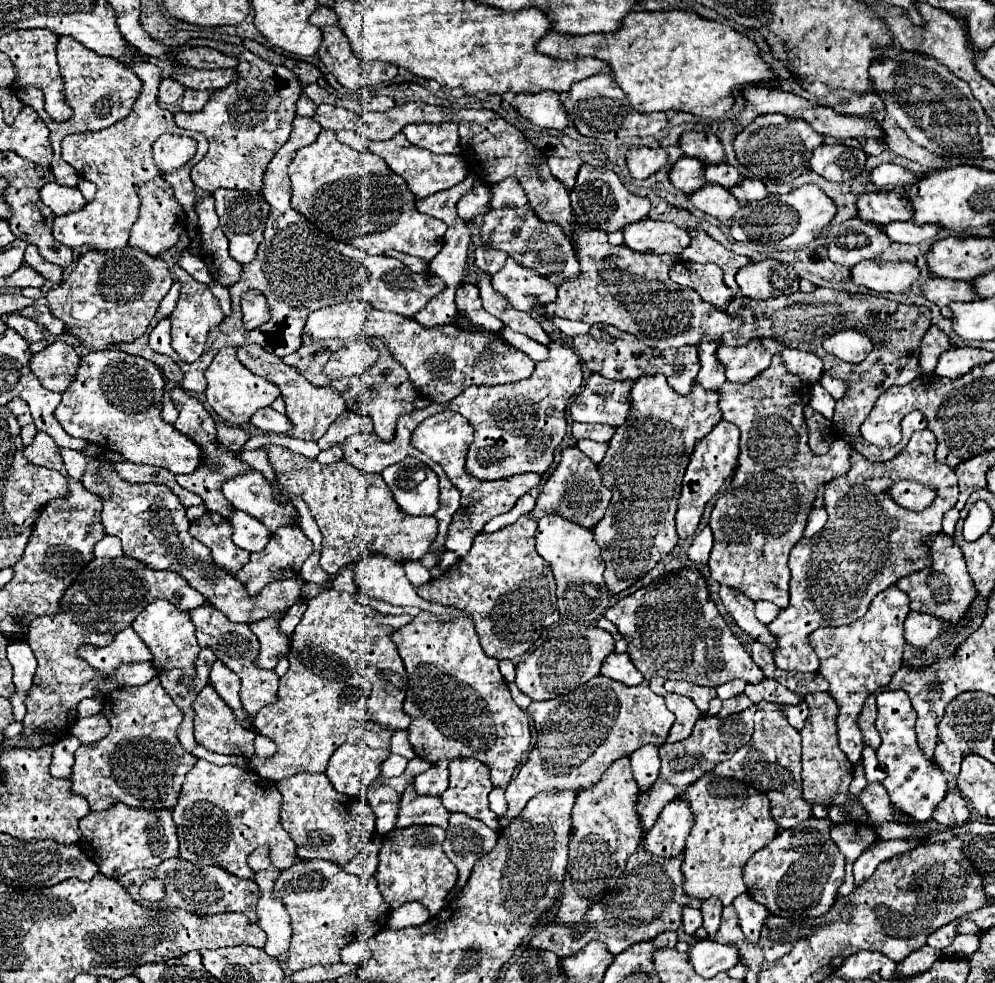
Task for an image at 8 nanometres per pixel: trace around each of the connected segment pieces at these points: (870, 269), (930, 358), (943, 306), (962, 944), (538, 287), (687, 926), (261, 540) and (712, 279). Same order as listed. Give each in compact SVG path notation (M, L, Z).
M861 261L851 269L851 277L855 285L865 285L871 291L877 293L905 293L911 289L911 285L919 279L919 269L913 267L913 263L901 261L901 263L891 263L891 261Z
M931 325L929 331L925 333L923 341L921 341L921 357L919 357L921 369L923 369L925 373L933 373L939 355L941 355L943 351L947 351L949 347L951 347L949 337L947 337L937 325Z
M935 277L935 279L929 279L927 283L923 283L921 289L929 301L939 305L943 317L951 317L949 305L953 301L975 301L977 299L975 287L969 281L953 281L953 279Z
M955 935L953 943L945 947L943 955L945 957L961 957L961 955L971 955L979 947L979 937L975 935Z
M511 257L505 261L503 269L491 277L491 283L509 305L527 313L533 313L535 305L545 305L557 297L557 287L549 279L537 275L533 267L521 267Z
M693 907L683 909L683 929L685 933L693 933L701 927L701 911Z
M235 509L229 515L229 523L233 527L233 541L241 549L247 549L249 553L257 553L265 549L265 545L269 543L271 531L261 521L255 521L251 515Z
M679 261L671 269L669 275L675 283L695 289L703 297L703 301L707 301L719 309L727 307L727 303L733 299L729 287L725 287L719 265L713 265L713 263L701 265L701 263Z

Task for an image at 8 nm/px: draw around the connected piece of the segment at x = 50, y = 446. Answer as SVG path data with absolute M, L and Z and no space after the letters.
M41 431L35 435L33 443L25 447L25 457L33 465L43 465L43 467L49 467L49 469L57 469L61 475L67 477L67 471L65 471L65 465L63 465L57 443L53 443L53 439L49 435L41 433Z

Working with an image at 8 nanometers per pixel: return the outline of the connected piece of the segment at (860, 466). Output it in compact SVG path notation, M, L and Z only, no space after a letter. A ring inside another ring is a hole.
M929 429L915 431L909 439L907 447L891 461L885 463L871 463L863 455L857 455L857 451L851 451L851 471L831 479L825 483L825 509L827 509L827 523L825 527L811 539L803 539L797 543L789 555L789 569L791 569L791 603L787 609L779 613L775 621L769 623L771 633L777 637L779 649L775 653L775 665L779 669L787 671L801 671L801 673L815 673L819 669L819 659L809 647L809 635L819 627L837 627L847 625L863 617L869 609L869 603L873 597L881 591L885 591L889 585L893 585L899 577L905 577L917 569L923 569L929 565L929 555L925 547L925 537L935 535L941 531L941 517L945 511L953 509L957 503L957 477L951 467L941 465L935 459L935 435ZM899 481L917 481L921 485L933 485L937 489L937 499L921 511L905 511L905 507L897 507L893 503L887 489L893 483Z

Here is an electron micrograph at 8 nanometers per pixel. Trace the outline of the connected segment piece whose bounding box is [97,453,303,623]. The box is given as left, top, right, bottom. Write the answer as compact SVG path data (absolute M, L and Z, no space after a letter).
M99 455L97 461L101 463L101 479L109 483L113 495L103 499L103 513L101 523L107 535L115 535L123 543L123 553L143 561L153 569L173 569L181 577L187 579L191 587L195 587L213 607L225 613L233 623L255 623L275 613L285 613L299 597L301 597L301 577L281 579L269 583L259 597L249 597L247 589L241 581L233 575L217 567L211 557L209 549L189 535L189 519L185 515L185 507L169 487L161 487L155 483L125 483L115 471L115 461L107 455Z

